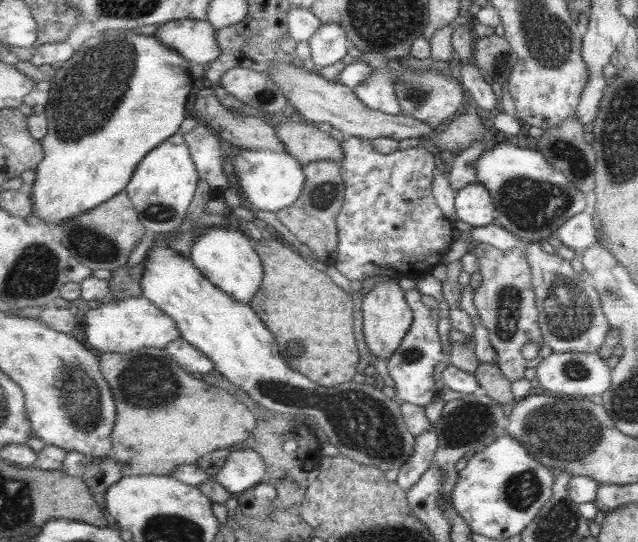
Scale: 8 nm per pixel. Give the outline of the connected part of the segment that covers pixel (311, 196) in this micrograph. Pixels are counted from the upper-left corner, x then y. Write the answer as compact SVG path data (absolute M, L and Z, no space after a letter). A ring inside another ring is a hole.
M330 159L305 164L306 185L300 199L294 205L276 211L277 219L315 255L315 260L328 266L337 264L339 230L337 218L345 202L347 185L341 166Z

